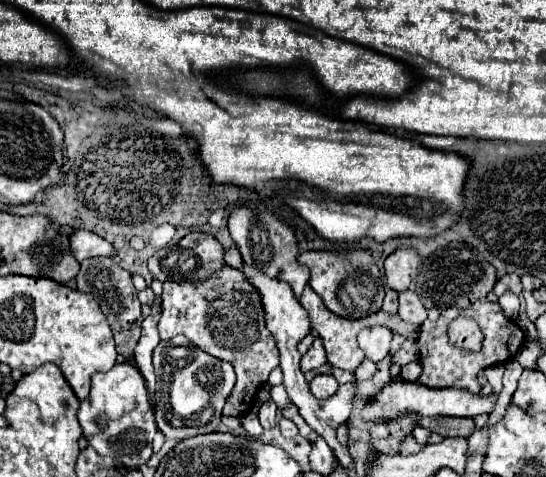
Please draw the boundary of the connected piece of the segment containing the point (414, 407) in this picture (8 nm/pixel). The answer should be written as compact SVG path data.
M392 382L390 386L386 386L378 396L376 396L376 406L362 410L358 414L358 418L362 420L372 420L372 422L380 422L384 418L394 418L400 416L404 412L420 412L422 416L476 416L476 414L490 414L492 408L496 404L496 396L490 394L486 398L478 396L478 394L470 394L462 388L444 388L444 390L432 390L414 382Z

